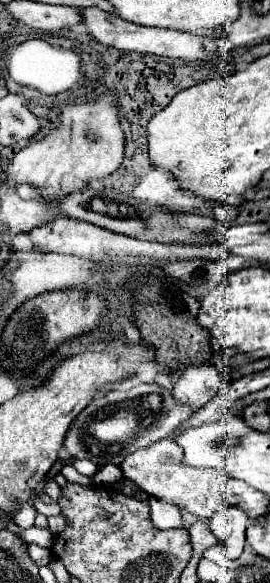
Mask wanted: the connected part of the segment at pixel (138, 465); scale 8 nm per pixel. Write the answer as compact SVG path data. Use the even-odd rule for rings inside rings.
M165 438L159 440L157 444L151 444L149 448L139 448L131 456L127 456L121 462L121 470L125 478L135 482L147 494L159 500L169 500L169 504L181 504L199 518L211 518L219 508L225 506L223 492L227 476L225 472L219 470L187 466L181 462L181 456L183 456L181 448L171 438Z

